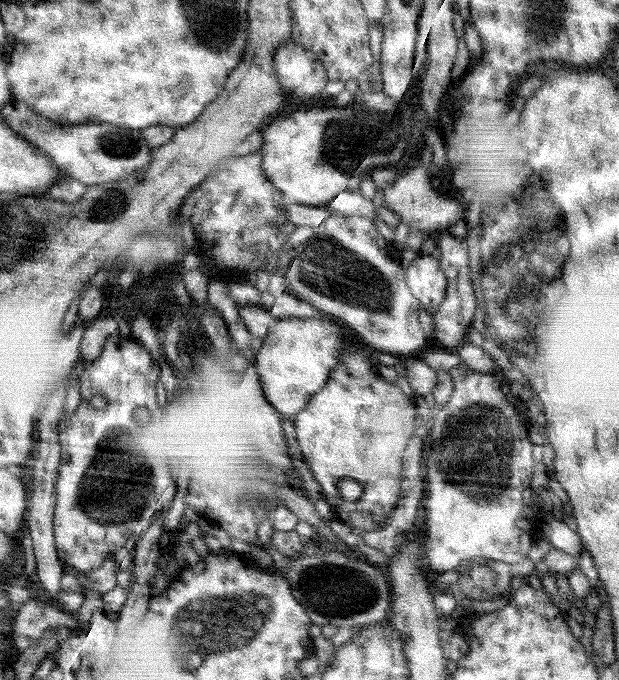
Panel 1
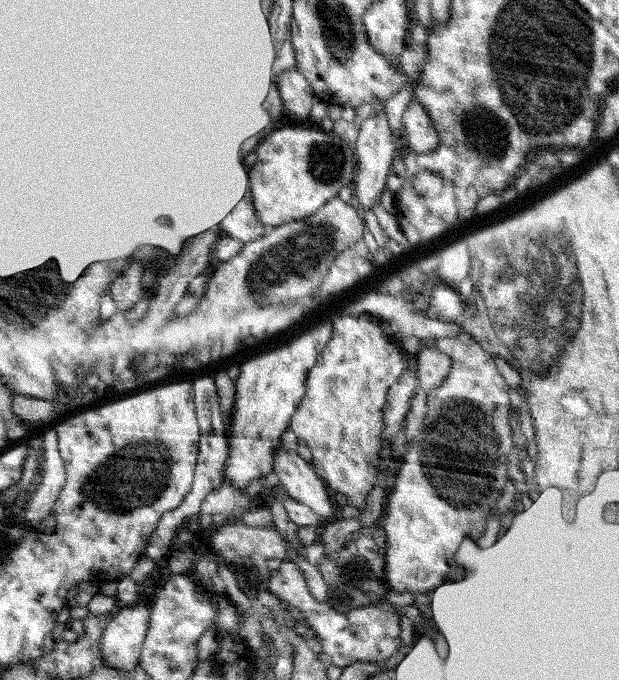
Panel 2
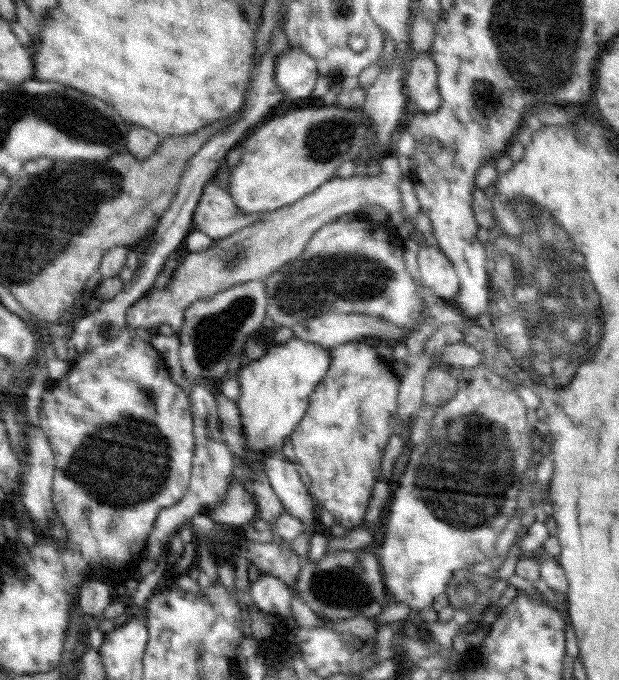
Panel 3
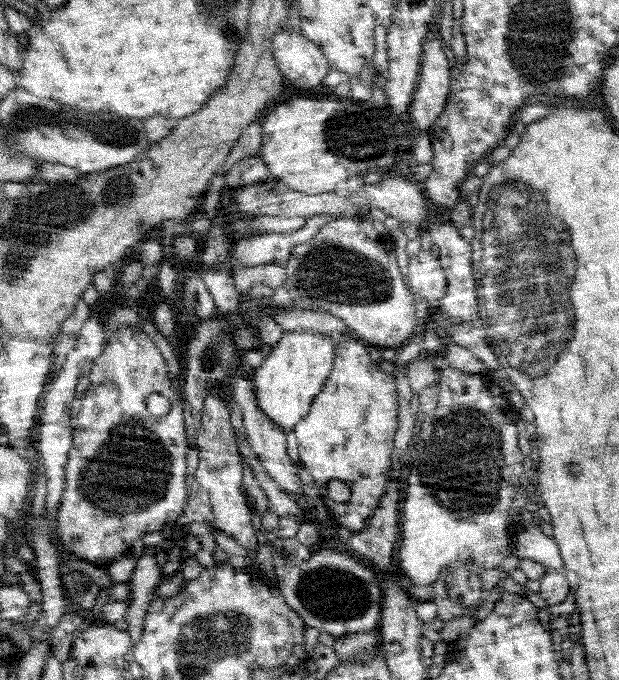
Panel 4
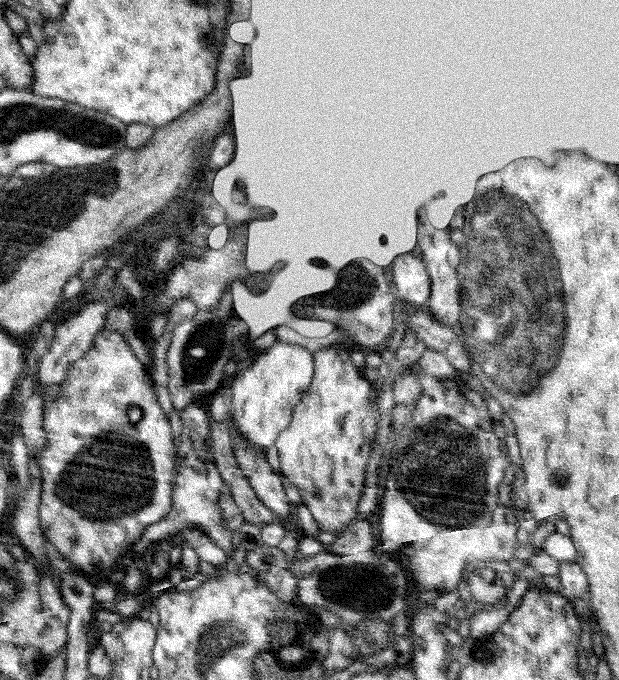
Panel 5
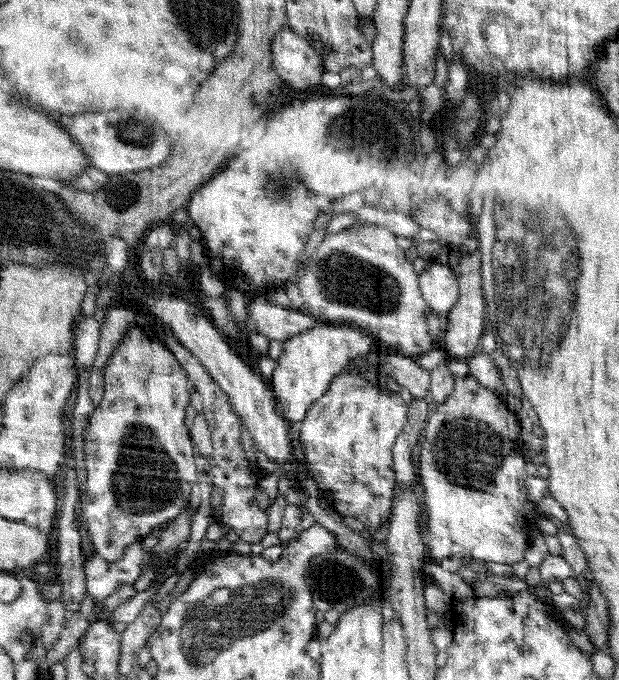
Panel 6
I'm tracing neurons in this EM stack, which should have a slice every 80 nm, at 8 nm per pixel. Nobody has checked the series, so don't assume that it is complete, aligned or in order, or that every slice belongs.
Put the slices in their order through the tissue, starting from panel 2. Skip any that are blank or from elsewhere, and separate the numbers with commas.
2, 3, 5, 4, 1, 6

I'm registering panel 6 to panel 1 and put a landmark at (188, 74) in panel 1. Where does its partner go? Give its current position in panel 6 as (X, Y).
(180, 58)

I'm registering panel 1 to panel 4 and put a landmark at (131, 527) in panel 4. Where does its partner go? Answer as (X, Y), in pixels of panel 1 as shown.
(116, 540)

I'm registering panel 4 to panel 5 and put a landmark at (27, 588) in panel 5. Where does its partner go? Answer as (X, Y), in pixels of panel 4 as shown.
(30, 590)

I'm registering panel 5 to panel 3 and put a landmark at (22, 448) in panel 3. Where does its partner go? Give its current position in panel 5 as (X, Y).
(7, 475)

